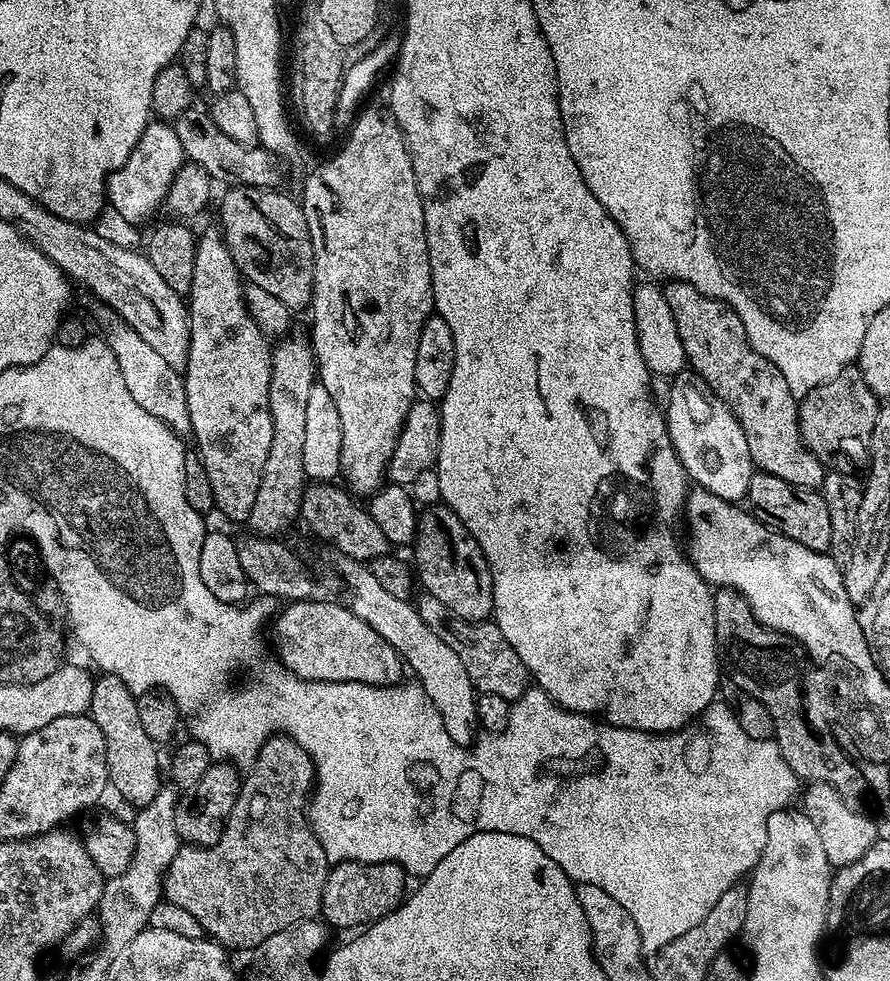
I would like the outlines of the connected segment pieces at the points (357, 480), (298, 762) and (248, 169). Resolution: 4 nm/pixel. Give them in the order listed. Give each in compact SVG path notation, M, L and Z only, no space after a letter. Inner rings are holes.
M365 107L359 113L351 131L347 133L346 139L348 141L345 142L344 149L333 160L318 165L309 174L308 181L304 184L304 196L302 195L302 207L306 214L306 222L314 246L314 258L316 259L314 262L314 282L312 283L312 303L310 305L310 313L312 312L310 343L316 357L318 382L322 386L326 386L330 398L334 398L338 418L342 418L342 462L340 463L342 480L360 498L371 496L373 492L383 488L386 483L388 464L391 462L391 455L394 454L400 431L403 430L404 419L407 418L407 412L412 404L418 399L416 375L414 374L418 338L422 334L422 326L434 312L432 267L428 257L426 230L424 229L424 200L418 190L412 156L408 152L408 144L404 140L404 131L397 126L395 118L387 111L379 112L376 108L367 108Z
M272 734L269 735L268 741L261 746L251 768L252 773L249 776L247 773L243 777L239 801L228 816L228 823L224 825L224 833L219 842L212 844L208 848L182 846L177 850L177 856L170 862L168 873L164 875L163 899L175 904L175 906L182 906L183 909L194 914L204 928L205 933L215 940L217 944L228 950L233 950L232 948L255 949L257 944L261 944L263 940L270 938L270 934L278 934L278 930L286 930L302 920L313 919L320 912L322 890L326 886L326 878L330 867L326 858L326 850L322 850L322 846L312 829L312 823L308 820L308 802L316 778L316 765L312 762L312 756L306 754L306 750L302 750L302 746L298 746L298 742L293 740L292 737L283 734Z
M199 106L188 108L183 115L174 120L174 127L178 134L178 142L182 142L182 150L185 157L202 170L206 170L213 181L232 180L228 182L235 182L237 185L250 188L270 188L273 190L279 189L283 185L280 183L284 180L285 161L281 157L276 156L272 152L267 152L266 149L259 146L249 146L234 142L234 138L230 138L226 134L222 134L222 130L218 130L218 126L212 116L205 109L203 112Z

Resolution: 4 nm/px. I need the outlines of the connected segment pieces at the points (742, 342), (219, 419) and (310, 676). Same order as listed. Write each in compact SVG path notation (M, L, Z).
M669 280L663 285L670 314L678 326L678 338L686 350L687 367L698 373L722 398L746 434L753 465L799 488L819 489L824 482L825 461L819 460L802 442L798 398L786 386L782 370L774 366L748 341L742 318L723 300L702 294L690 282Z
M216 230L201 235L196 241L192 289L186 294L190 350L182 375L186 406L190 410L190 436L196 439L195 451L210 478L215 511L240 522L247 521L250 510L254 510L262 470L266 470L266 458L270 455L270 441L274 439L274 422L270 416L272 348L269 337L254 322L244 302L245 287L240 268L234 262L223 235Z
M317 600L288 602L283 605L284 609L275 613L274 619L270 624L270 632L272 628L272 644L280 651L278 655L279 663L285 668L289 668L295 676L303 680L317 680L318 682L362 682L363 684L398 684L401 683L403 672L406 672L406 665L400 653L394 650L394 646L390 646L390 642L386 642L386 638L382 638L382 634L378 634L378 630L374 630L374 626L370 626L366 622L362 622L362 618L358 618L358 614L354 614L351 608L343 603L330 604L328 602L316 602Z

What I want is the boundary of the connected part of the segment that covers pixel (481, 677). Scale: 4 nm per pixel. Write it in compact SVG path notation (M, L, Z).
M427 594L421 597L418 600L418 611L422 622L426 622L426 626L430 626L430 630L434 630L434 634L438 634L438 638L449 644L458 658L462 658L462 666L466 666L466 674L470 674L470 682L476 687L477 693L498 694L509 702L519 700L520 695L530 687L528 668L514 652L514 646L502 638L502 630L498 630L495 622L454 618L452 611L438 602L438 598Z

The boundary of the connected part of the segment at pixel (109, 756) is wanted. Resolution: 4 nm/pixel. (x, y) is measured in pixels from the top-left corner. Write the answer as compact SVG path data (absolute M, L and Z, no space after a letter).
M100 674L95 677L92 686L92 701L88 712L92 721L102 730L102 738L106 738L106 770L108 783L113 789L120 791L124 800L129 800L134 806L150 802L162 787L162 760L156 753L157 741L146 734L142 721L138 718L136 705L137 693L128 689L122 678Z

